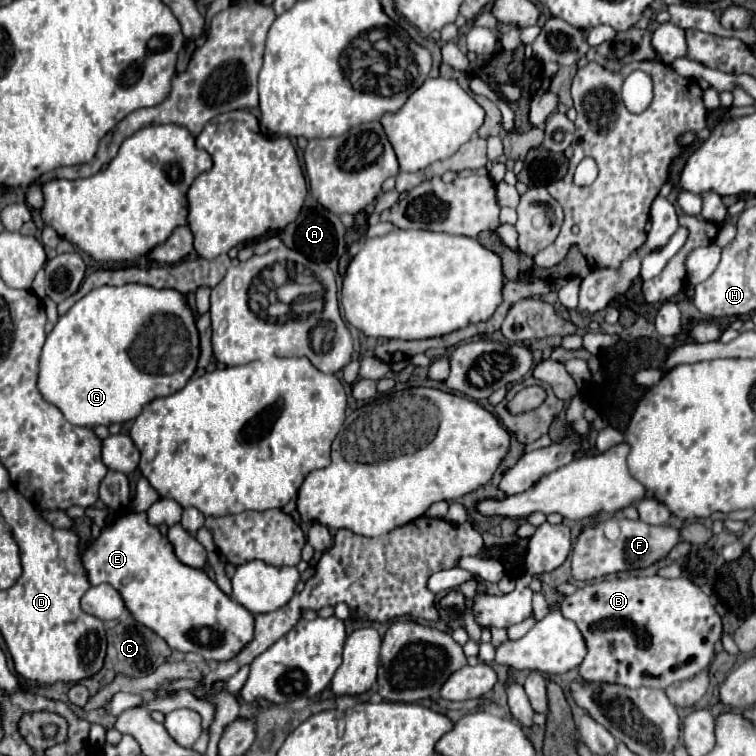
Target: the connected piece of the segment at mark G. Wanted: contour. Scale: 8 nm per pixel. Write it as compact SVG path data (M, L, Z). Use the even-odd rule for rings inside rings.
M143 284L101 286L93 288L87 296L75 302L47 334L39 358L37 388L41 396L47 402L55 404L71 424L87 428L99 424L109 426L113 422L133 420L135 416L139 416L147 402L175 394L179 388L183 388L195 372L197 356L199 338L195 328L195 316L191 314L185 298L177 290L157 290ZM143 368L175 368L175 372L153 374Z

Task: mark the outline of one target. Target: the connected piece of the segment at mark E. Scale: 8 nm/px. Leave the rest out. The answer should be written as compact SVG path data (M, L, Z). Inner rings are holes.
M143 512L123 514L115 518L107 528L103 528L95 544L83 550L83 564L89 572L91 584L107 582L115 586L135 620L165 638L173 650L197 652L205 660L223 662L231 660L231 656L237 656L251 642L251 636L255 632L255 616L247 608L231 600L231 596L221 592L219 586L203 570L181 564L173 554L171 542L147 522L147 516Z

